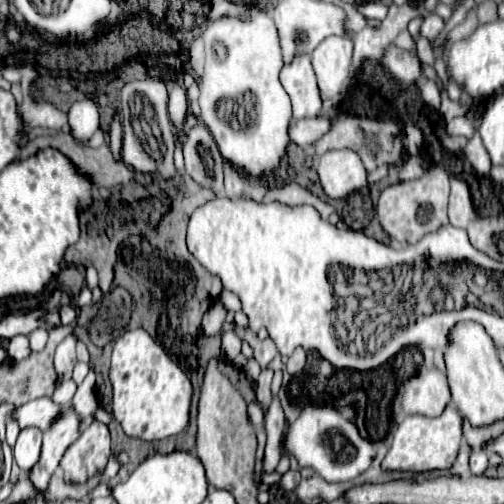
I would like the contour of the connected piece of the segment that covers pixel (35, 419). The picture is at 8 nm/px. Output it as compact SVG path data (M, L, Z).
M41 397L41 399L33 399L27 401L23 405L19 405L11 415L13 419L17 419L19 427L37 427L41 431L45 431L51 423L53 417L57 417L57 413L61 413L61 405L55 405L49 397Z

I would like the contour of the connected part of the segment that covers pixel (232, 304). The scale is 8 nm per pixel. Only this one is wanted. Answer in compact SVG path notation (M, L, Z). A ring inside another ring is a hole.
M223 291L221 293L221 303L223 303L223 307L229 311L229 313L235 313L235 311L241 311L241 303L239 303L239 299L233 295L233 293L229 293L229 291Z

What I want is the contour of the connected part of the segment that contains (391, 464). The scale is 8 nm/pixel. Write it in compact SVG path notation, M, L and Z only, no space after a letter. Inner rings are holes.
M449 405L443 415L429 419L423 415L411 415L407 417L395 431L393 445L387 451L381 469L385 471L411 471L411 473L423 473L423 471L435 471L435 469L449 469L459 451L461 441L461 417L457 411Z

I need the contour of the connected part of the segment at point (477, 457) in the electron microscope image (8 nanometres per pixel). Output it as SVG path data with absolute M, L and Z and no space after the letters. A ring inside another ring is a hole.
M473 451L471 453L471 473L473 475L483 475L483 471L487 469L487 453L481 451Z

